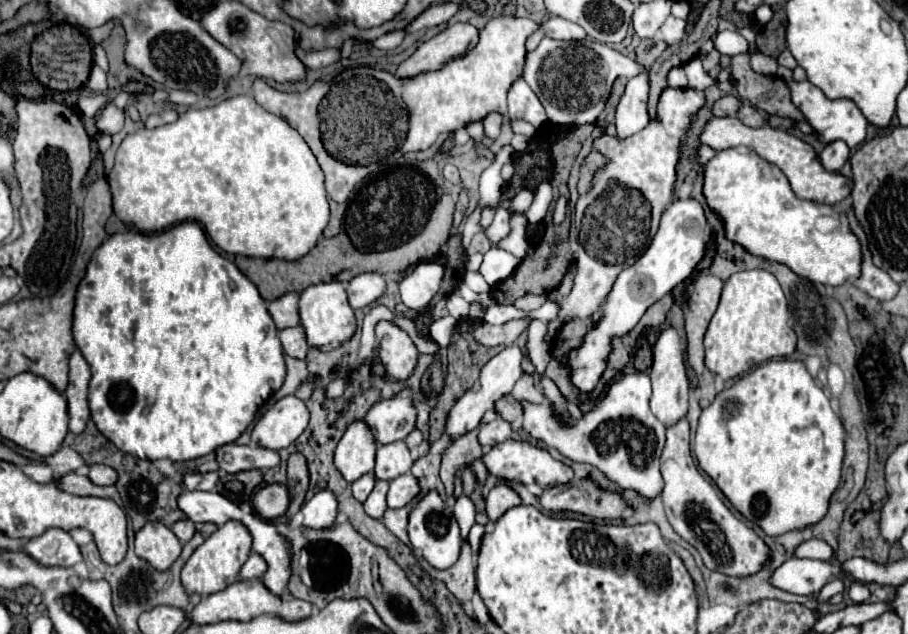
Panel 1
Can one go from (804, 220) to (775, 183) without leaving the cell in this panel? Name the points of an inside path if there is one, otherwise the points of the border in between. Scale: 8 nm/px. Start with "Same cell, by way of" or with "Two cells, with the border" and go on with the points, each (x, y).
Same cell, by way of (776, 213)

